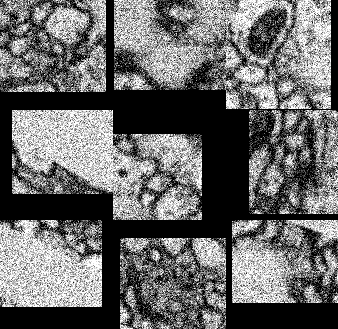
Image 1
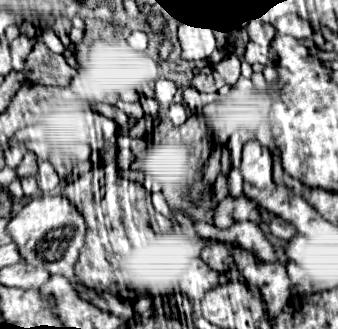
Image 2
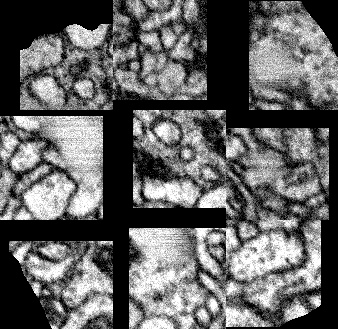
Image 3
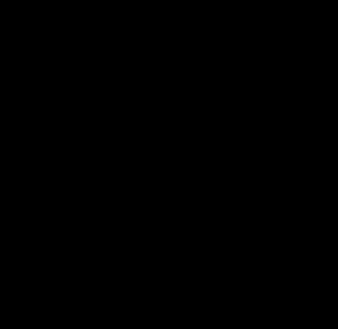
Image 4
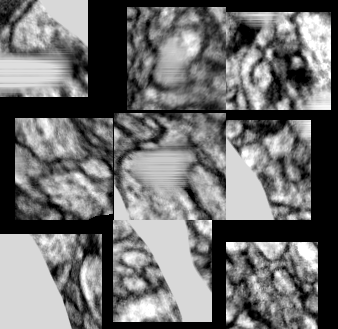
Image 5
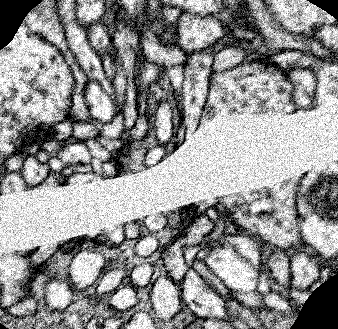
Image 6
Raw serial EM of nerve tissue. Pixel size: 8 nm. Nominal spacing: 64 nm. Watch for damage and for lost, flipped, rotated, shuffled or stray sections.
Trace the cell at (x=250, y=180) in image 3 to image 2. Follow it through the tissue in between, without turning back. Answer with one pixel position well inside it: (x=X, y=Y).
(x=280, y=229)

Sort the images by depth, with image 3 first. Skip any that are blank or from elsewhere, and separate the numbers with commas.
3, 6, 2, 1, 5

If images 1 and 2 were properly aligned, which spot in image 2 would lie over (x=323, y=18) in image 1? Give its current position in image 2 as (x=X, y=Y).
(x=118, y=232)

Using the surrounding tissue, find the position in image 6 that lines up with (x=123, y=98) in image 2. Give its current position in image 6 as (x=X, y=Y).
(x=178, y=265)

